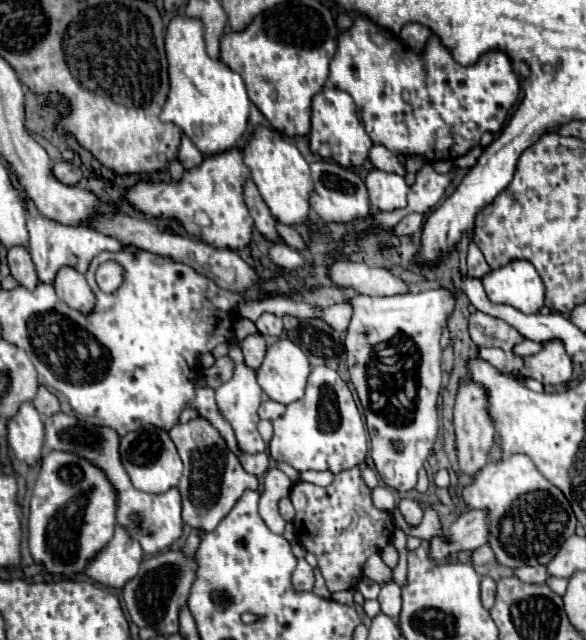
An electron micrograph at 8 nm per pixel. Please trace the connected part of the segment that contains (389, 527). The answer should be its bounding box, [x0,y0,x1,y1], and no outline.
[291,464,395,592]

